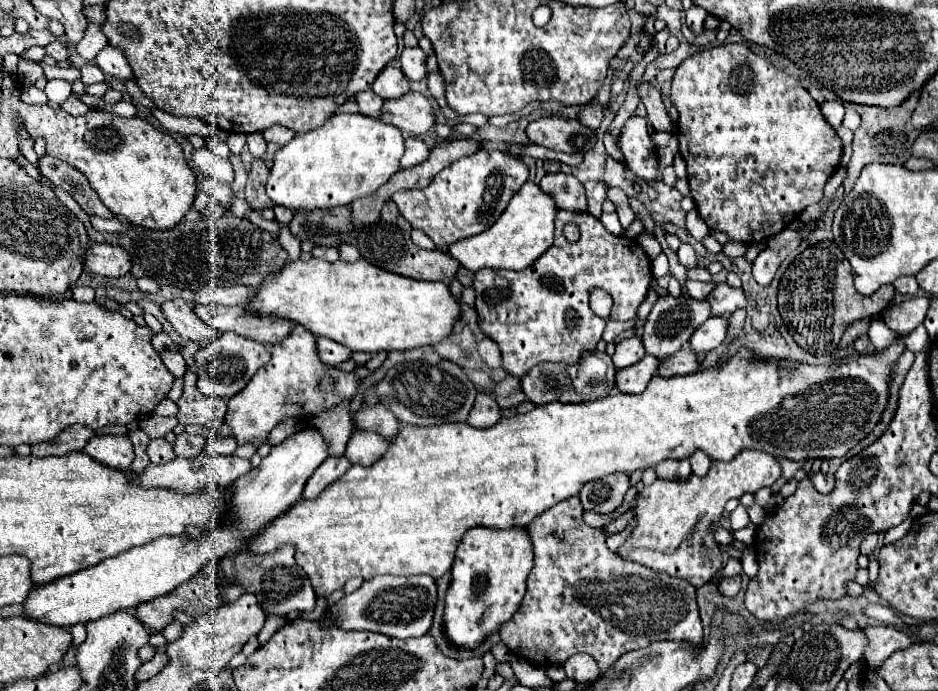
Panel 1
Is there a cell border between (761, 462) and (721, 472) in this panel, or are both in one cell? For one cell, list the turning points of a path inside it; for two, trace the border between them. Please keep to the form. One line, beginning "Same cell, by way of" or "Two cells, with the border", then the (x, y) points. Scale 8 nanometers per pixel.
Same cell, by way of (741, 471)

